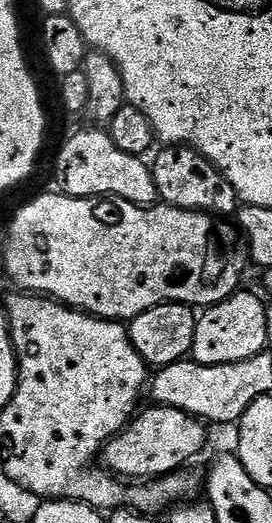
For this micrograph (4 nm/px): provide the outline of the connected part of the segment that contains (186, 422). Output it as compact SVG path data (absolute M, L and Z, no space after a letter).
M153 404L129 421L123 433L113 437L102 450L102 461L117 478L159 479L168 473L183 470L191 457L196 457L208 441L205 422L181 409Z

